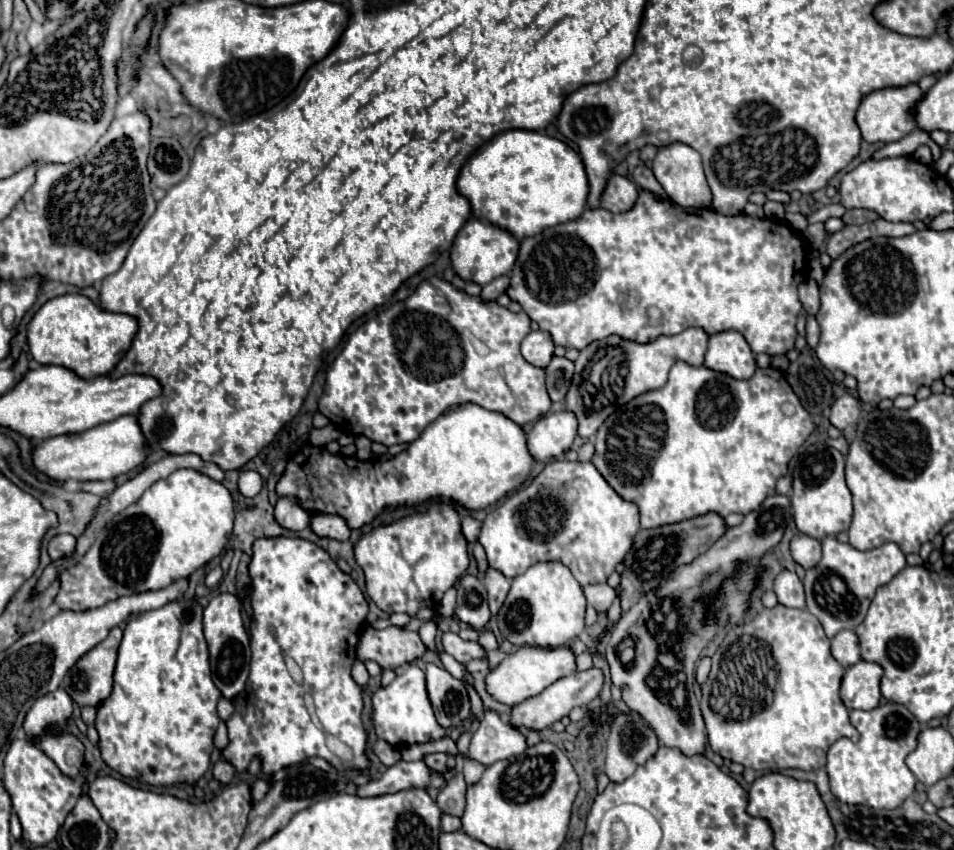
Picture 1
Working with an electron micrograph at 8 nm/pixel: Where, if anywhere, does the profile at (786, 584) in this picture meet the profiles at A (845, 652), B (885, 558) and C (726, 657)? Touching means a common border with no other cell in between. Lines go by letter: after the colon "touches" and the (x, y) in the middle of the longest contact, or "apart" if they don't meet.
A: apart
B: touches (804, 593)
C: touches (790, 607)

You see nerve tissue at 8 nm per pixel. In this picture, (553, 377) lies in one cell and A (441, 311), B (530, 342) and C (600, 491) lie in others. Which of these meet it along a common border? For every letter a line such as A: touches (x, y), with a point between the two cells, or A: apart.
A: touches (546, 388)
B: touches (549, 361)
C: apart

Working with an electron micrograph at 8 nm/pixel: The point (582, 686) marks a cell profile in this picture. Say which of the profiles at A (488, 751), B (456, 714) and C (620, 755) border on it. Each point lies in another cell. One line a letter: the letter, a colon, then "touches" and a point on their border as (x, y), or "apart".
A: touches (514, 726)
B: apart
C: apart

